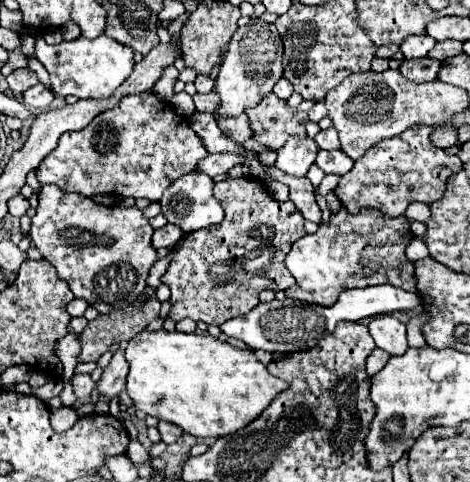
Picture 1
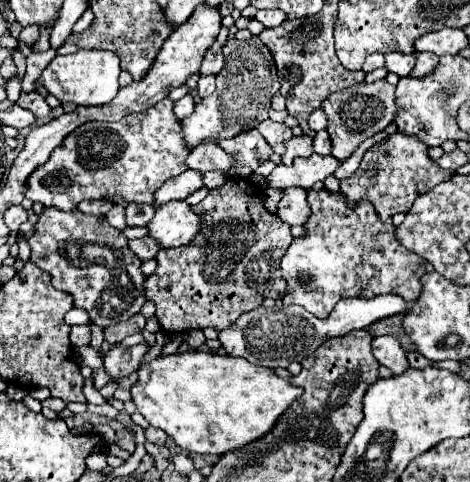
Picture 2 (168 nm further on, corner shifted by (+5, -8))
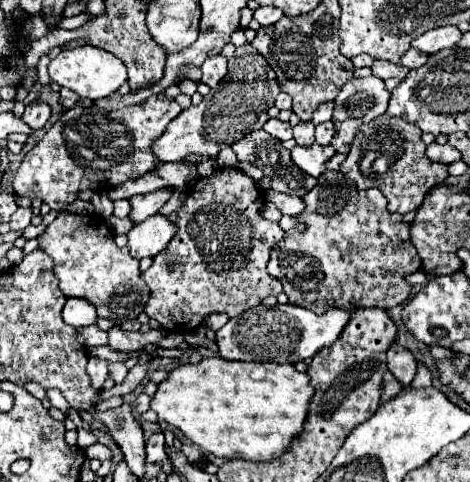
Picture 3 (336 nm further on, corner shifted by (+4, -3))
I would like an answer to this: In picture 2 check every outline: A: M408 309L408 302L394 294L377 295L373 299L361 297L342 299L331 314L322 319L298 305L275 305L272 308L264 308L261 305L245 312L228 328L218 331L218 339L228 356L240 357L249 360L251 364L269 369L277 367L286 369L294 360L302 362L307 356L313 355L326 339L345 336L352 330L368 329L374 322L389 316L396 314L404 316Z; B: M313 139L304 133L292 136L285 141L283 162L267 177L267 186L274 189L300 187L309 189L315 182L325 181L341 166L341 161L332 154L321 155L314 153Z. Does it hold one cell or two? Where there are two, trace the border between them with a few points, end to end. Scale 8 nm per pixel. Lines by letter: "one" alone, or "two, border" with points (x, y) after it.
A: one
B: two, border (313, 153), (307, 156), (297, 156), (288, 165), (281, 163)

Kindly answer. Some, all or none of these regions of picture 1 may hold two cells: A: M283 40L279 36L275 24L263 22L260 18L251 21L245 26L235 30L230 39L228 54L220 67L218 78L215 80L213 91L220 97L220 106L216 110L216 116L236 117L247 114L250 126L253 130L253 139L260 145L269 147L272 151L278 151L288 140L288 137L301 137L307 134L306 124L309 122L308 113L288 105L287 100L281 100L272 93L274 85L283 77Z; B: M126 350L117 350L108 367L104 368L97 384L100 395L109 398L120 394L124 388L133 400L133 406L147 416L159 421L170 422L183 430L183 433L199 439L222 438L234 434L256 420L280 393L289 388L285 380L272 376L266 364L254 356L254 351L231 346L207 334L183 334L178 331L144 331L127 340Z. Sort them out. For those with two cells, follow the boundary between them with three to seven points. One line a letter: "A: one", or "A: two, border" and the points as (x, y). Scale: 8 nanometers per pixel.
A: two, border (271, 92), (256, 105), (249, 107), (245, 112)
B: two, border (125, 351), (124, 356), (128, 364), (125, 387)

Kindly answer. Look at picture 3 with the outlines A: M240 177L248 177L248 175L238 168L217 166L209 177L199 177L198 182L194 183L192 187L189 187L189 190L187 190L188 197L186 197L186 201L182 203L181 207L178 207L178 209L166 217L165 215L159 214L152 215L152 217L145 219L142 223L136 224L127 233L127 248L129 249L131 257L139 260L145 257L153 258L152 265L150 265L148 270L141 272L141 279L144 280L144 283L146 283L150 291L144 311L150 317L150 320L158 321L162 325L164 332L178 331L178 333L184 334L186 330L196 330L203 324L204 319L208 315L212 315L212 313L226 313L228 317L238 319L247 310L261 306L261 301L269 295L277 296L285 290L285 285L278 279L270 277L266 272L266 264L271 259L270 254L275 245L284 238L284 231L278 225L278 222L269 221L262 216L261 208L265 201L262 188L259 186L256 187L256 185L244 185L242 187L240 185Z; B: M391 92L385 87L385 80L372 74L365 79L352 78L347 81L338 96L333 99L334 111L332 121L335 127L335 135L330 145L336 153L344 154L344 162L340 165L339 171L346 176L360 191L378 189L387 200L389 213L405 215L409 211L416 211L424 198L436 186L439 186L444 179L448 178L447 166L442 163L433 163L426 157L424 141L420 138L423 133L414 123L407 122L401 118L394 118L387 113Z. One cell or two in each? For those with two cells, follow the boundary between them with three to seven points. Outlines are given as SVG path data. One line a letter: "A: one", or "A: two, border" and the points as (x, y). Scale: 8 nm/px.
A: two, border (167, 216), (176, 228), (176, 232), (165, 247), (152, 257)
B: two, border (386, 112), (363, 123), (357, 129), (349, 150), (344, 155)

